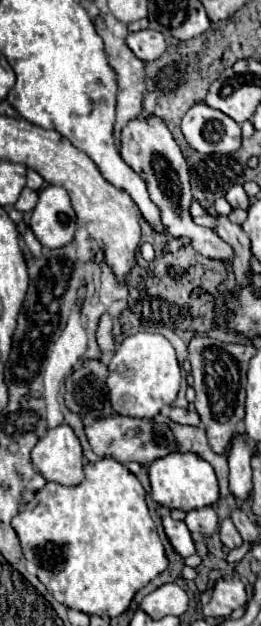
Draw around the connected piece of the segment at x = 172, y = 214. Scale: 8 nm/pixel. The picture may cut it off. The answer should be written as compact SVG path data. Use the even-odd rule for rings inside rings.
M150 117L150 119L136 119L130 121L122 131L122 159L144 179L150 199L160 209L162 225L166 227L166 233L172 237L188 237L192 247L210 259L232 259L232 249L226 245L212 229L200 227L194 223L190 215L190 203L192 203L192 191L190 191L190 175L184 161L184 155L176 141L172 139L172 133L164 125L162 119Z

